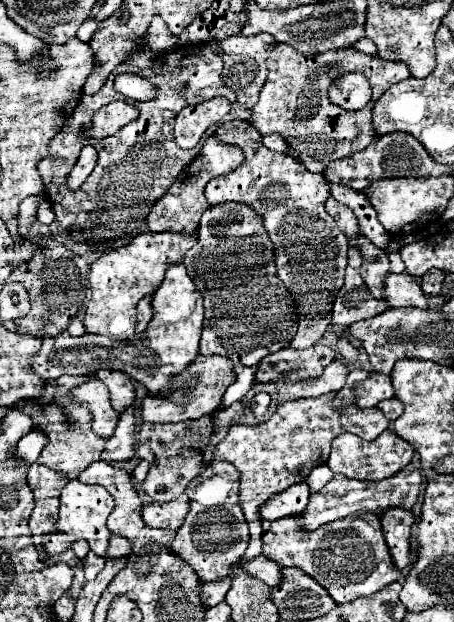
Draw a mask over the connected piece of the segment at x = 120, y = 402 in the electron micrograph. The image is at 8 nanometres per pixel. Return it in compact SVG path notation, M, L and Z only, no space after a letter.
M97 370L95 374L103 384L107 384L109 394L111 394L111 406L121 412L123 408L133 404L135 392L131 378L125 372L115 372L115 370Z

